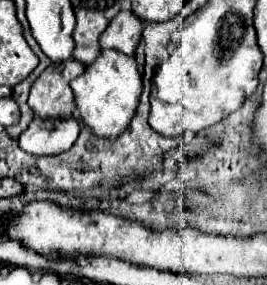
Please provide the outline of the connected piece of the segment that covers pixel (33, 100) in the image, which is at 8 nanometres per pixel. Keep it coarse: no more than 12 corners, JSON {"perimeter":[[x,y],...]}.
{"perimeter":[[84,64],[48,66],[32,84],[28,104],[40,118],[68,118],[76,102],[70,80]]}

